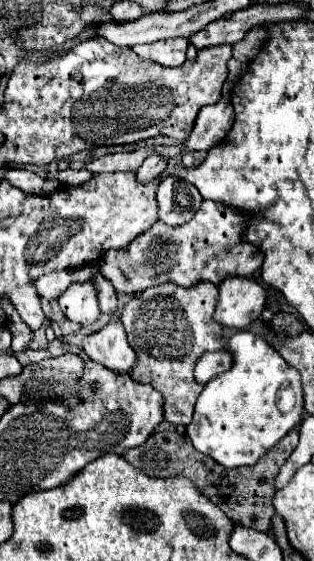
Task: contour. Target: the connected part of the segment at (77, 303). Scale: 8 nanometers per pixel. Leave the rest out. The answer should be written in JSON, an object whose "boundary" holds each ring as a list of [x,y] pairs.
{"boundary":[[[91,282],[71,284],[57,302],[63,314],[81,326],[91,326],[99,318],[97,292]]]}

